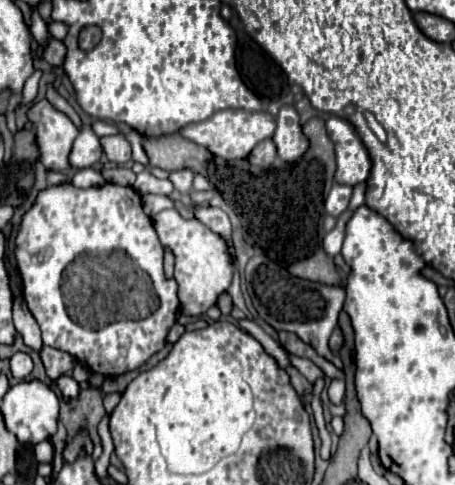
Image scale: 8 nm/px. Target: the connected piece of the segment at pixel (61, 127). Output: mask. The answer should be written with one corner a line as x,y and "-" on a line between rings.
48,99
32,103
26,115
36,131
40,163
46,169
68,171
68,153
74,139
78,137
78,129
74,127
74,123

